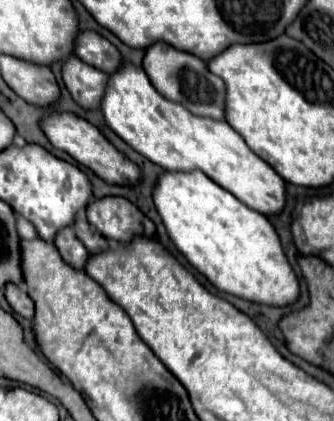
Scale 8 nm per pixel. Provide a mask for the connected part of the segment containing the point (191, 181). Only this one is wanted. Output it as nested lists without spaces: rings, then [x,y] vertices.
[[[163,172],[159,176],[157,188],[153,190],[153,202],[155,208],[175,242],[175,246],[183,252],[183,256],[191,262],[195,270],[199,270],[219,292],[233,294],[237,298],[265,304],[265,306],[291,306],[299,300],[299,280],[293,272],[281,240],[273,228],[273,224],[259,214],[257,210],[251,210],[243,202],[239,202],[231,192],[215,184],[211,178],[207,178],[203,172]]]

